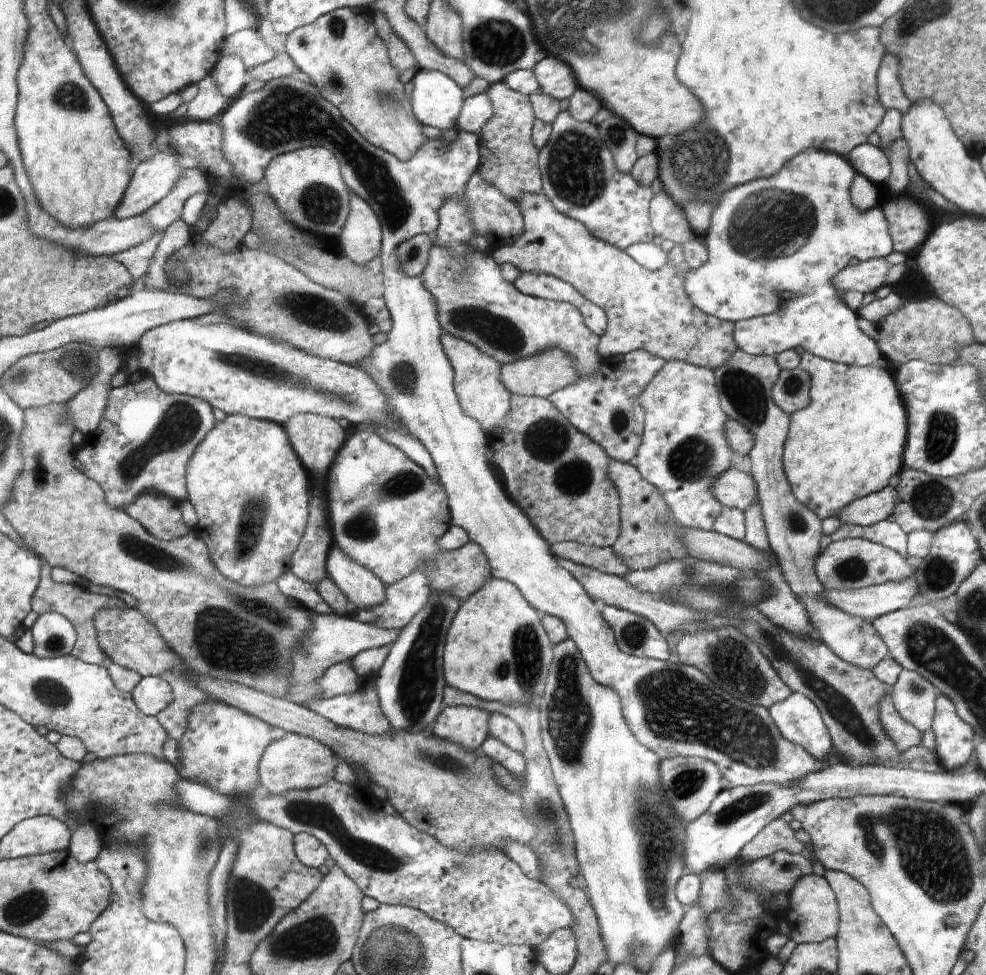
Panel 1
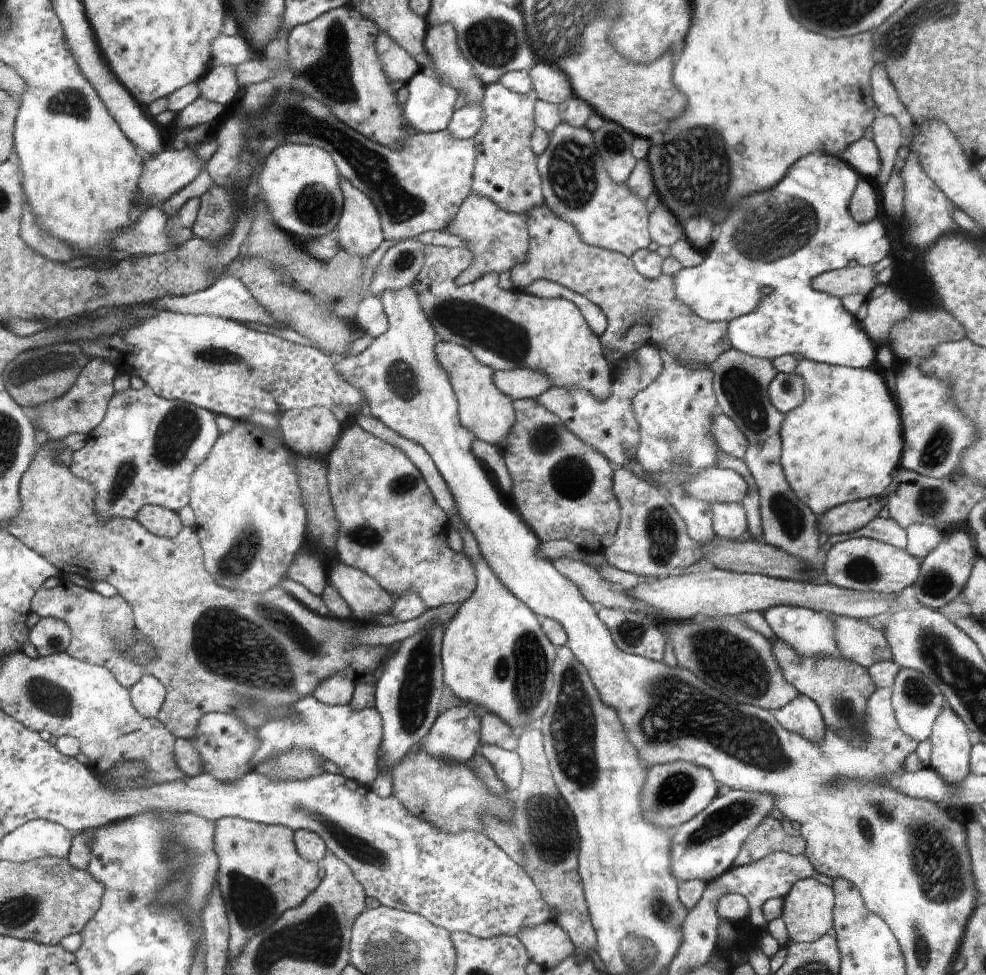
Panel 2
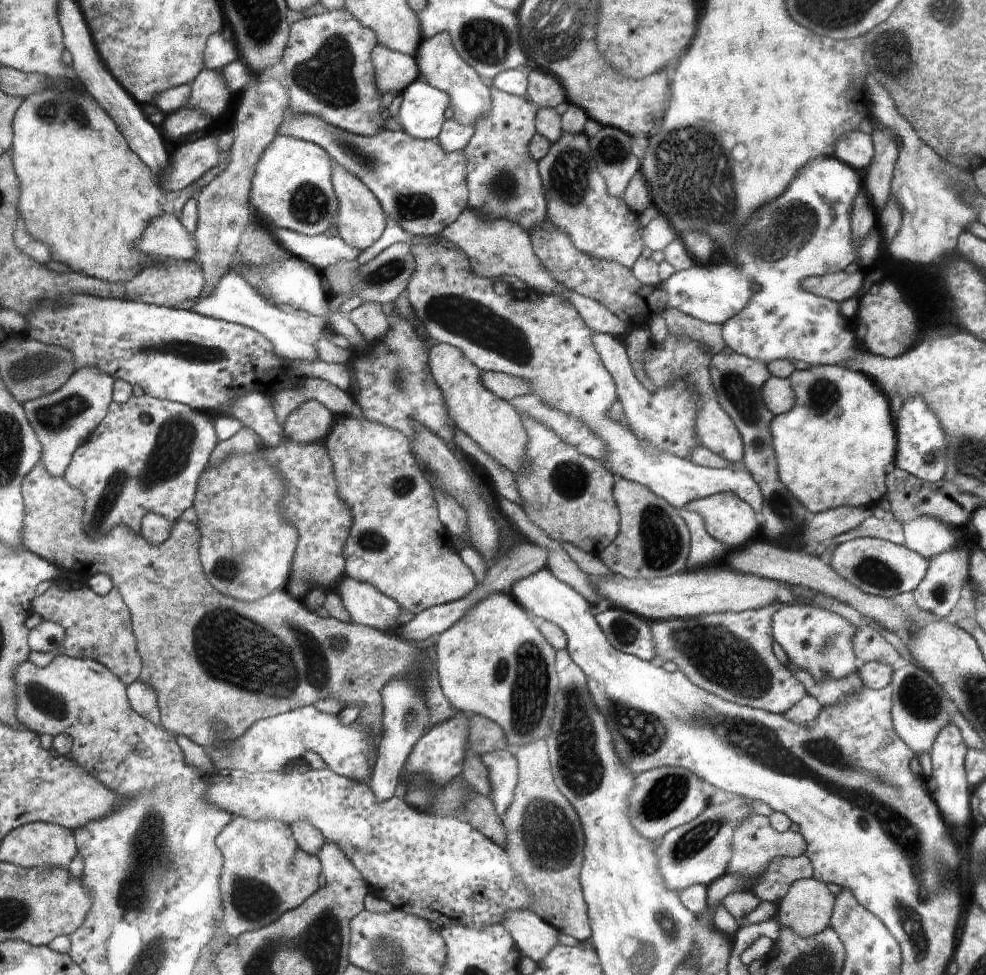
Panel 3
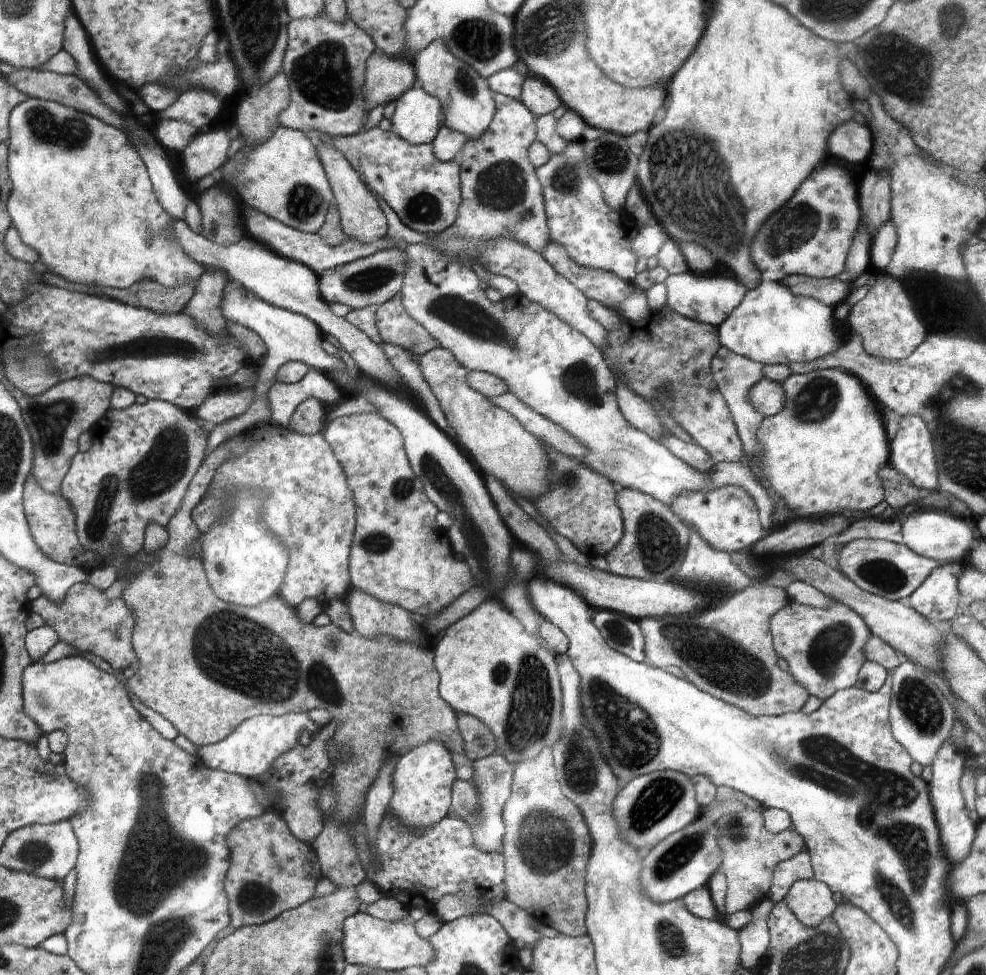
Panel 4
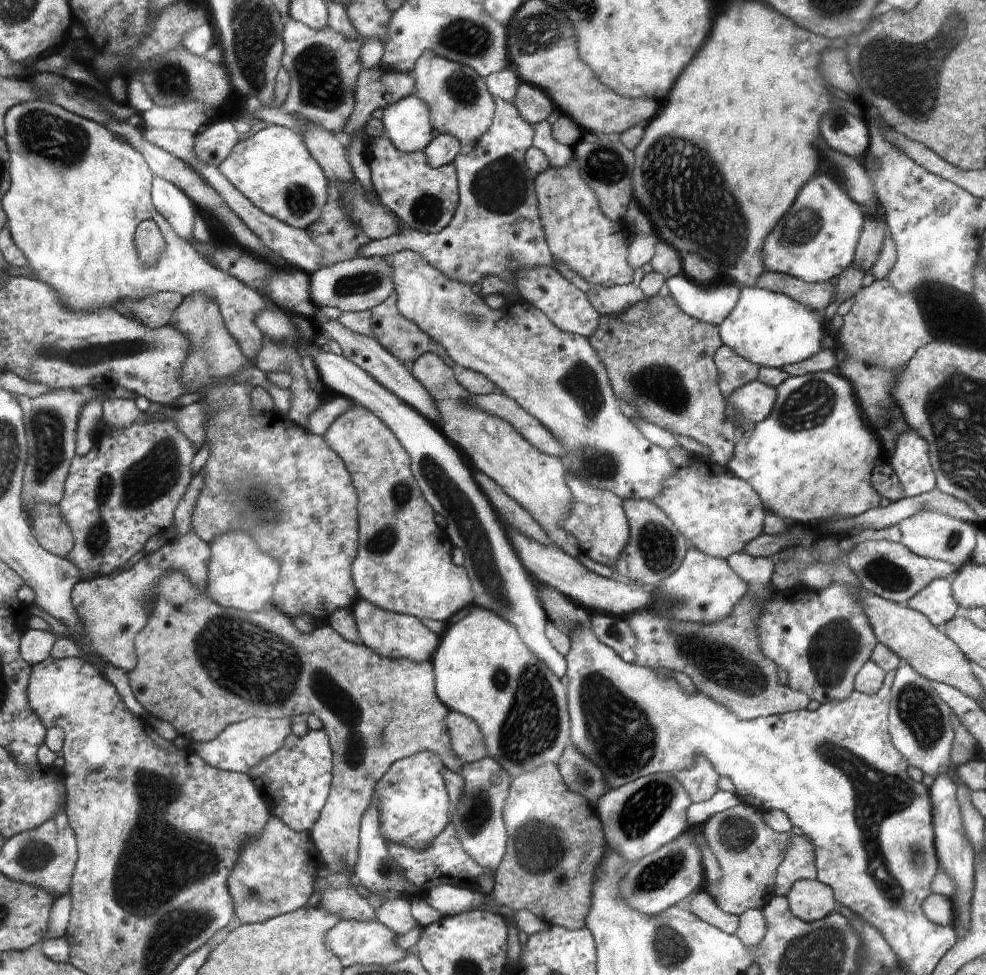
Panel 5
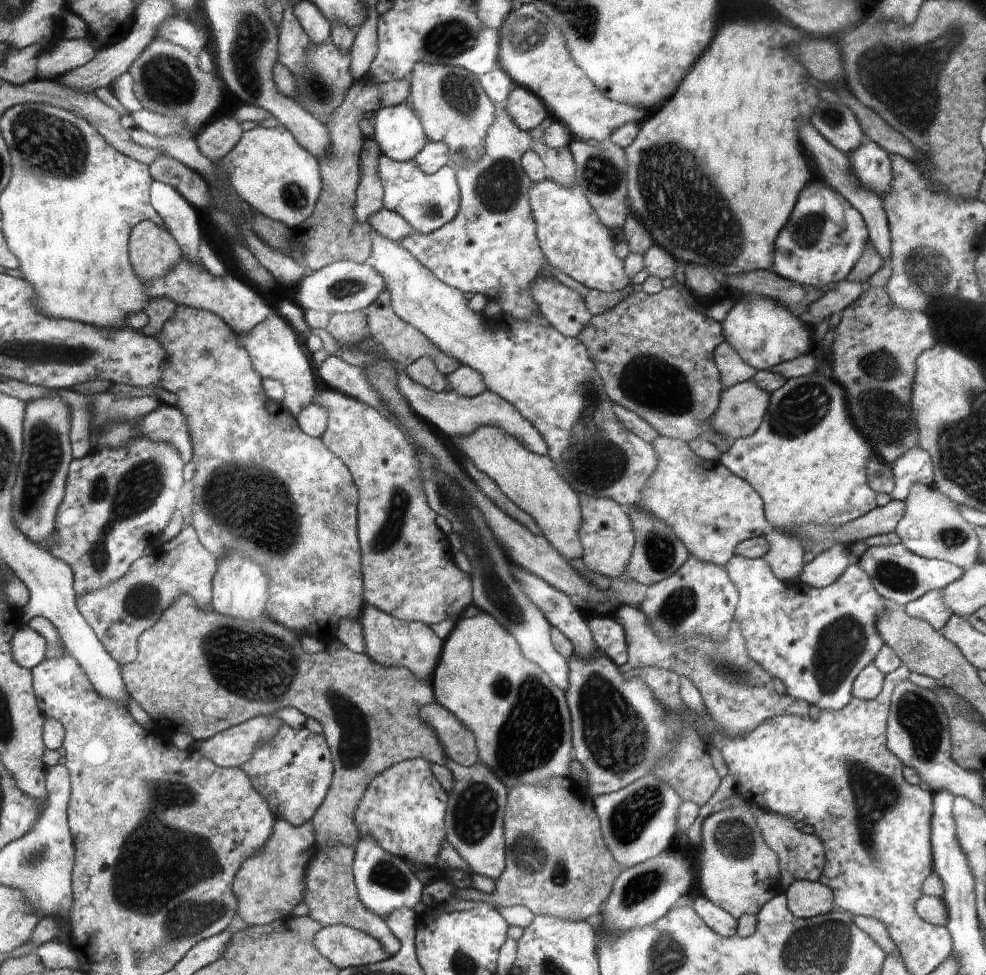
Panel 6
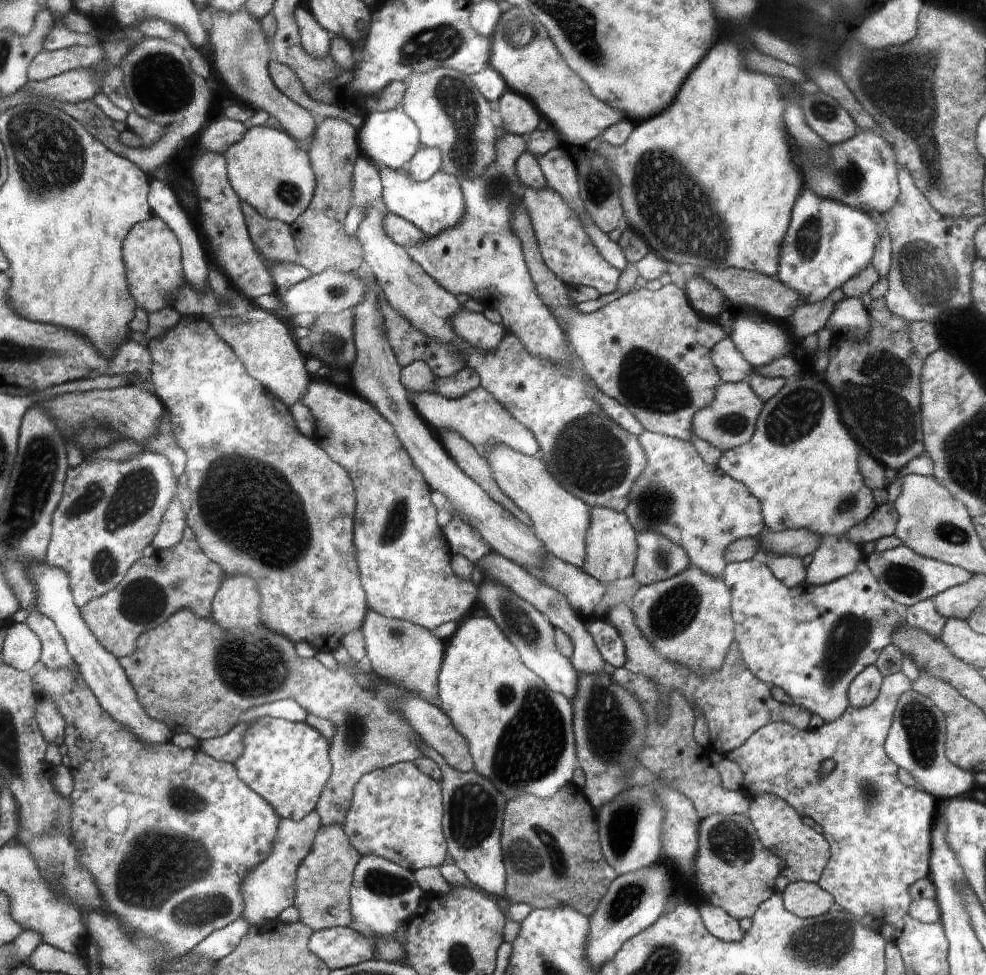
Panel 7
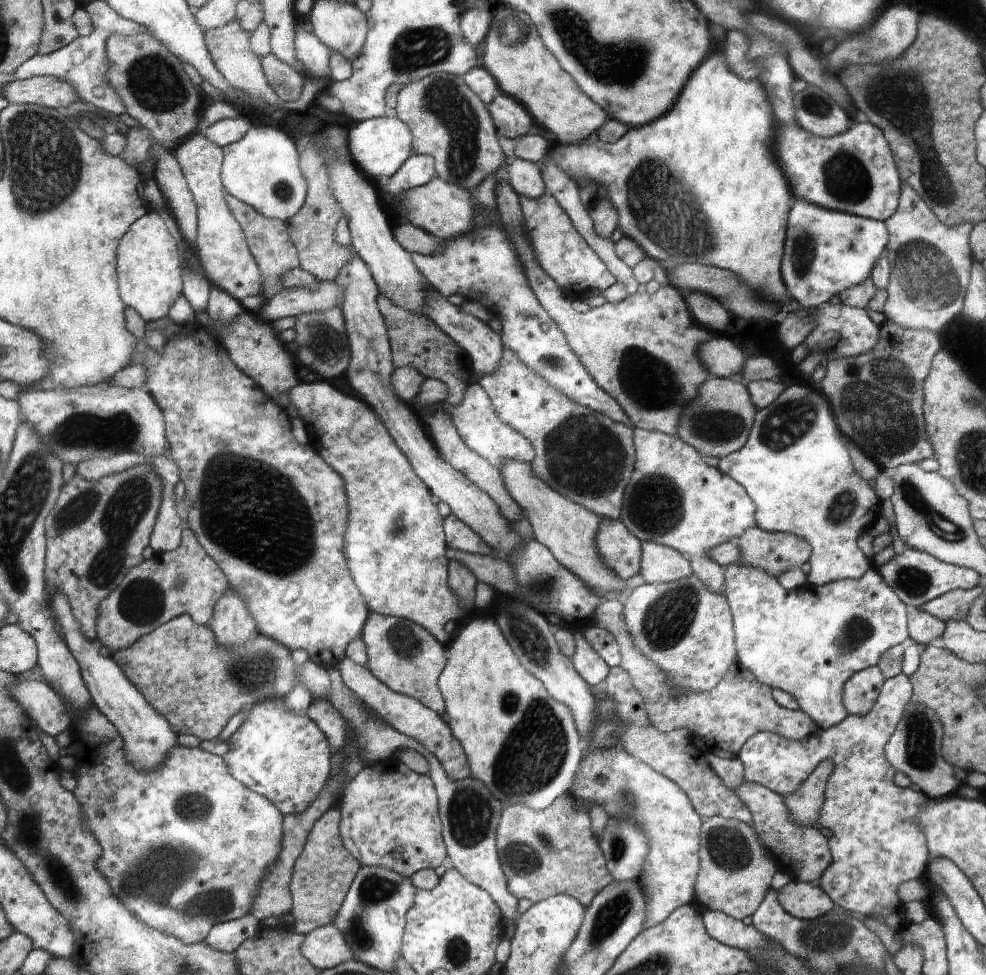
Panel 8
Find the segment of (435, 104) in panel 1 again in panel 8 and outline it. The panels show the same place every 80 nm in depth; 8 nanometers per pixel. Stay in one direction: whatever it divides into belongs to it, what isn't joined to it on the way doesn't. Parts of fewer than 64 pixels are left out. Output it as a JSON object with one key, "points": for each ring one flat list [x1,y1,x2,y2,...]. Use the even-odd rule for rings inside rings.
{"points":[[392,112,360,121,348,129,348,132,353,164,374,183,390,178,414,153,411,128,403,120,397,119,396,114]]}

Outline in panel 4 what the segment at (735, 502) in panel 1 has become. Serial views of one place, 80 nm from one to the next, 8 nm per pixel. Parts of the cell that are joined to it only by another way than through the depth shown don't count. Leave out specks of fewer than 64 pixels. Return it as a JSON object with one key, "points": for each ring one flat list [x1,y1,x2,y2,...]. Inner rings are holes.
{"points":[[409,244,404,250,407,254,407,266,400,293,407,313,419,321,439,340,439,346,452,352,456,360,470,372,484,371,503,378,510,393,520,397,529,407,559,424,571,437,588,447,587,455,578,459,581,463,608,477,616,486,637,488,667,505,672,505,683,492,710,492,726,485,745,488,754,498,762,515,762,528,766,531,779,527,773,519,774,507,770,492,757,481,757,476,748,463,721,462,716,463,709,471,701,471,677,457,666,445,634,428,619,408,617,380,606,357,582,331,520,292,504,297,500,302,492,302,486,296,486,291,478,285,480,278,470,264,449,259,432,245]]}

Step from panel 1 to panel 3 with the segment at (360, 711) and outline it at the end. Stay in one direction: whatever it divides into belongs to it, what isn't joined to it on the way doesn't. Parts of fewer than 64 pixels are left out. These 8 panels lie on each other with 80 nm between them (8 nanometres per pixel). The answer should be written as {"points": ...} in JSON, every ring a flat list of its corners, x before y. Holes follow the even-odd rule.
{"points":[[304,705,294,710,280,713,279,715,259,720,248,732,245,732,240,738,236,739,237,744,232,753,222,753,214,751,212,748,207,750,210,758,213,760,218,772,222,769,236,770,242,769,246,772,278,772,284,771,292,760,302,760,307,750,316,752,326,767,332,772,343,777,353,777,360,783,369,782,375,761,375,736,368,727,363,727,358,721,354,721,348,726,344,726,337,717,336,713,320,712,314,705]]}

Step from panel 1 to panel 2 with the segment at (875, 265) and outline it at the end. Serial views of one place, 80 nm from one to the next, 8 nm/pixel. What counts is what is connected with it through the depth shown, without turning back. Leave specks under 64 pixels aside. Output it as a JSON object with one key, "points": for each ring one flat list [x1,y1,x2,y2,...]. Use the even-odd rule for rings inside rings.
{"points":[[874,265,847,266,820,275,816,278,814,286,816,290,840,298,847,294,864,294,868,297,872,289,878,285,877,274]]}

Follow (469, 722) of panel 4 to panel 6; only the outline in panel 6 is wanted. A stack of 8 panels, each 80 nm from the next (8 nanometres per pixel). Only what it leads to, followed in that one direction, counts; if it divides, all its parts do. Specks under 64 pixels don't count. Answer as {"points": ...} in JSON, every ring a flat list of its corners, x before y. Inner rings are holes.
{"points":[[437,703,423,708,423,719,431,724,439,741,446,748,448,758,465,767,479,761,475,734,452,711]]}

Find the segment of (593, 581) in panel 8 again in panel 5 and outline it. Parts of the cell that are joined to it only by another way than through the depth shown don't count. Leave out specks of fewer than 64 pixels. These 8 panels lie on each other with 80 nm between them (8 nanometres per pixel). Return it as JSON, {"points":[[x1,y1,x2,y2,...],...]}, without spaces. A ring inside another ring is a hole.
{"points":[[424,353,419,356,411,365,411,372,424,385,433,399,438,404,440,423,444,432,447,432,448,438,454,444,458,444,466,456,470,456,472,464,476,465,478,472,484,473,491,477,496,484,499,484,508,495,519,501,521,505,529,512,547,532,552,543,558,544,565,553,571,557,582,554,577,540,571,534,568,534,562,527,561,522,567,517,569,510,572,508,572,493,567,485,566,466,559,457,555,457,536,448,521,432,507,420,502,417,493,415,478,405,473,405,469,401,470,394,468,388,463,387,456,378,457,368,452,368,442,357,436,353]]}

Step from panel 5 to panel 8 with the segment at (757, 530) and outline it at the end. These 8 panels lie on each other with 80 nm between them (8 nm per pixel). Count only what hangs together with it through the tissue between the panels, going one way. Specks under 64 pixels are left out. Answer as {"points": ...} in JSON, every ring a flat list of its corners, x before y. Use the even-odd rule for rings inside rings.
{"points":[[634,428,634,443,636,462,619,519,641,542,651,538,679,550,690,559,700,582,723,594,726,569,709,559,709,552,757,526,754,501,739,481,707,465,701,453,678,435]]}

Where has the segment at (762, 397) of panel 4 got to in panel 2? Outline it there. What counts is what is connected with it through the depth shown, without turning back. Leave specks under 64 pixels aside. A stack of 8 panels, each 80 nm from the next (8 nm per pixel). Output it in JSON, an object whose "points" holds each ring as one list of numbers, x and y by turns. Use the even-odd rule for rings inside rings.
{"points":[[779,373,770,384,771,403,786,414,800,406,806,398,803,377,794,373]]}

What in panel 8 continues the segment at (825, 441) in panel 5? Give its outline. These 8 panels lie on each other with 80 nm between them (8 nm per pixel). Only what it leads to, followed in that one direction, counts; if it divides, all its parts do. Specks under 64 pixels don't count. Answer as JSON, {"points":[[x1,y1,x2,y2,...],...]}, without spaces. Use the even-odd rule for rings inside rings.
{"points":[[793,384,786,387,764,408,758,410,750,438,739,451,723,456,717,466,746,489,755,503,757,526,770,532,792,532,811,544,807,584,822,587,840,579,860,579,873,565,858,547,858,537,867,532,881,516,881,502,875,489,852,468,842,434,836,428,831,403,815,385]]}

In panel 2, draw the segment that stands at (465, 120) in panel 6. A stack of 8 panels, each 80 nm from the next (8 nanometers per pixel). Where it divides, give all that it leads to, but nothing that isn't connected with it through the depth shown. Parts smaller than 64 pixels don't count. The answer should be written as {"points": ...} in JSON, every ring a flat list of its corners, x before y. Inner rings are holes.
{"points":[[428,21,427,24,426,47,427,51,433,56,439,70,436,74,443,81,456,87,458,92,464,90,467,94,467,103,478,101,481,104,481,100,484,99,484,94,486,94,486,86,476,78,472,64,463,55,458,43,458,30,453,22,432,23]]}

